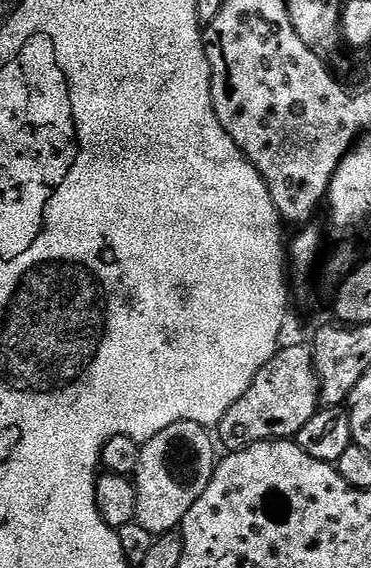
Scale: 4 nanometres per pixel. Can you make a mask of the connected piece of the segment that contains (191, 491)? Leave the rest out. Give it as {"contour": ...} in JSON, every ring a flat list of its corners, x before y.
{"contour":[[194,421,170,425,170,429,162,429,158,437,141,446,138,469,134,476,138,493,136,522,149,536,167,535,183,524,194,501,198,501,206,485,210,485,210,477,216,471,218,462,216,451,218,447,213,432]]}

